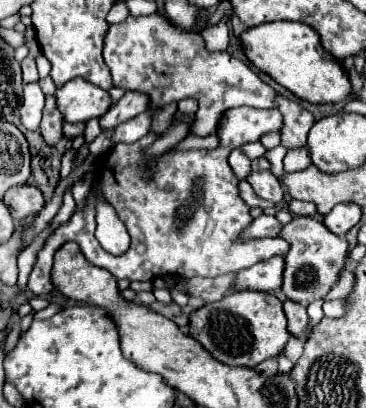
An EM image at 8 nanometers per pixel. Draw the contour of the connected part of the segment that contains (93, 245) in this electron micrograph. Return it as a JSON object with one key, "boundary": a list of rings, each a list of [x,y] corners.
{"boundary":[[[248,106],[232,108],[224,112],[224,118],[216,130],[220,136],[220,146],[216,150],[190,150],[190,152],[166,152],[152,166],[152,180],[144,182],[142,176],[142,150],[148,148],[158,136],[146,134],[136,144],[118,144],[112,154],[106,154],[98,162],[100,192],[116,208],[120,220],[126,224],[132,244],[126,254],[114,256],[106,252],[95,237],[96,211],[94,194],[88,196],[88,206],[76,210],[66,226],[60,226],[48,242],[58,242],[58,246],[44,246],[38,254],[36,266],[28,280],[28,290],[36,296],[54,290],[50,282],[52,256],[62,242],[78,242],[86,260],[106,268],[116,280],[154,280],[156,276],[178,274],[186,278],[204,276],[216,278],[230,272],[240,272],[276,254],[288,252],[288,242],[282,238],[258,238],[240,240],[242,230],[254,220],[250,208],[238,194],[238,184],[232,168],[228,166],[228,154],[249,142],[259,141],[264,134],[280,132],[280,112],[278,110],[256,110]]]}

